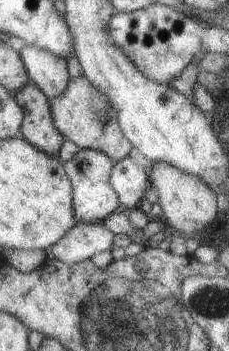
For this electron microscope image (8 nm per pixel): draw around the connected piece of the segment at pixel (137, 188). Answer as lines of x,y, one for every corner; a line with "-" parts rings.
131,157
116,163
112,172
112,185
120,196
122,208
140,206
139,201
153,187
150,173
150,167
135,163

